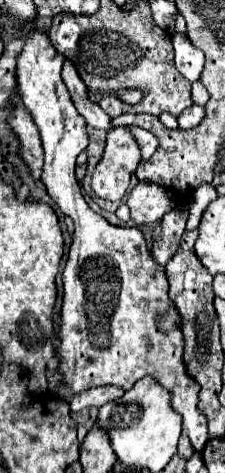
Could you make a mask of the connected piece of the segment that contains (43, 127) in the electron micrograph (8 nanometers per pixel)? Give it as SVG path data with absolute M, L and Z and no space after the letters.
M25 21L21 25L21 39L25 41L21 53L17 55L17 89L19 95L33 115L33 121L39 127L43 149L45 149L45 165L41 181L47 187L49 197L59 205L59 209L73 219L75 235L73 245L69 249L69 259L63 269L63 309L61 309L61 345L59 345L59 373L63 375L65 385L69 385L75 393L87 391L91 387L115 385L121 389L131 389L145 375L155 377L163 387L167 387L173 395L173 409L183 415L183 433L189 435L195 451L203 451L209 435L207 435L207 419L199 411L199 383L187 373L183 363L183 333L179 327L179 313L167 295L167 277L159 263L155 263L151 251L147 249L145 237L139 227L115 227L107 223L101 215L89 209L81 195L81 187L75 179L75 159L89 145L87 123L75 111L71 103L69 91L61 79L63 55L55 51L47 33L35 25L35 21Z

